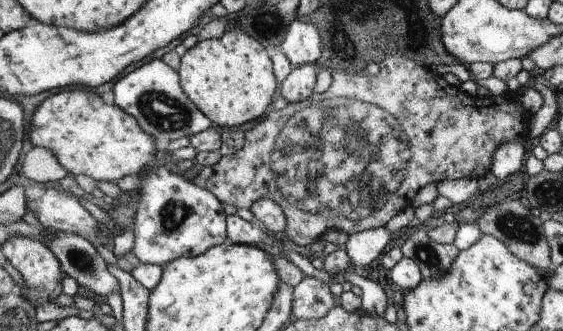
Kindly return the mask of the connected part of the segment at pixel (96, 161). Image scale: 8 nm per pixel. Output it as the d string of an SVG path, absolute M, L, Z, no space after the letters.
M73 90L51 95L33 112L29 137L34 146L50 149L58 162L73 176L83 174L97 181L118 182L128 175L139 175L155 159L155 143L151 135L142 130L138 120L116 105L105 105L105 100L91 91Z

